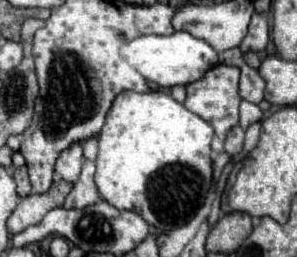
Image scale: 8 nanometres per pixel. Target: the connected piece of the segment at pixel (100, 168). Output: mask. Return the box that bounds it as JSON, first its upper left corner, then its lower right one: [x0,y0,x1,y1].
[96,91,214,231]

